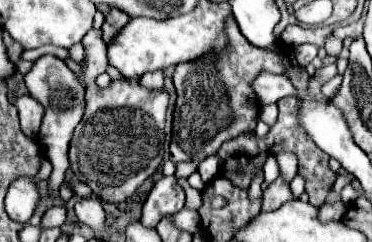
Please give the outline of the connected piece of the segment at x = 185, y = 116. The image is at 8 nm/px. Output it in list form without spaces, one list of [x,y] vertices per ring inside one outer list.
[[[235,18],[227,20],[229,48],[223,54],[209,54],[199,62],[179,64],[173,74],[177,90],[177,104],[173,112],[173,138],[171,138],[171,162],[203,162],[207,156],[217,154],[219,146],[231,138],[243,134],[255,134],[257,114],[261,104],[255,96],[251,82],[261,72],[281,74],[279,58],[267,54],[267,50],[255,50],[235,26]]]

